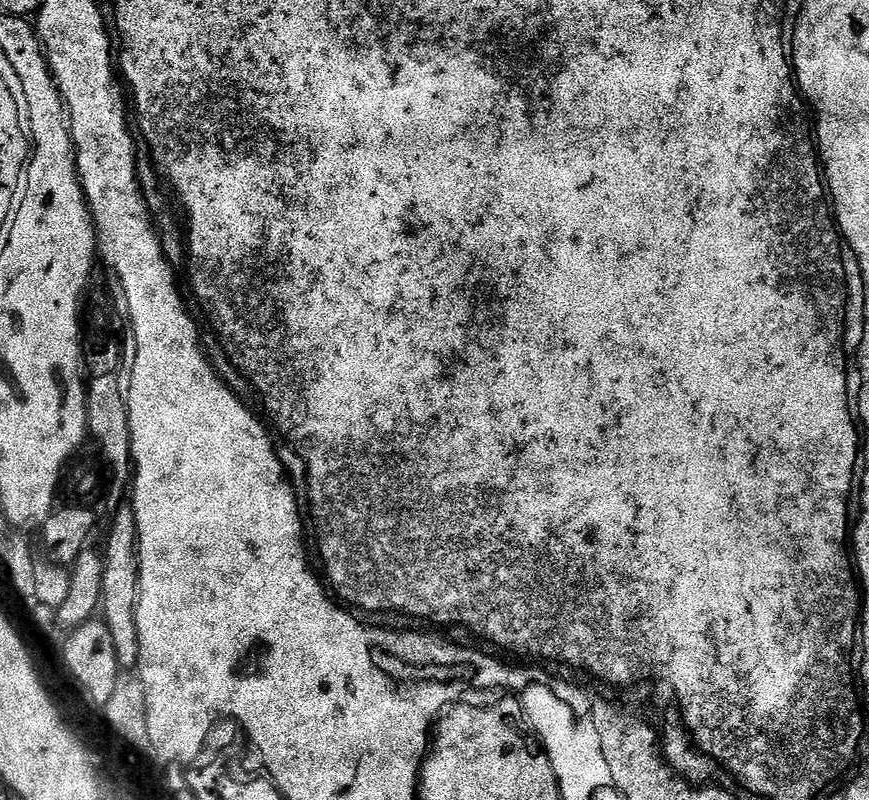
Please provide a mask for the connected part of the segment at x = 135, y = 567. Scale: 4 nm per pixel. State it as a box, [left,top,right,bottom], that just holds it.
[102,502,140,669]

